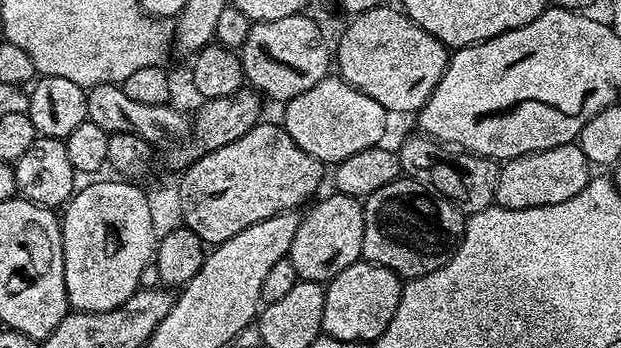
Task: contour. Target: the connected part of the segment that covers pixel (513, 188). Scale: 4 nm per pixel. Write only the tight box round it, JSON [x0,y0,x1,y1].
[494,143,592,209]

